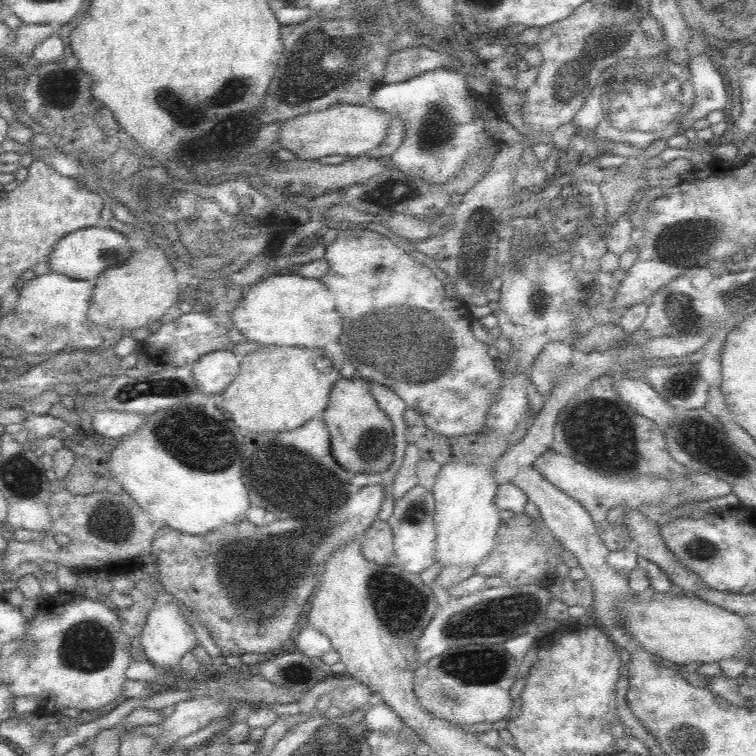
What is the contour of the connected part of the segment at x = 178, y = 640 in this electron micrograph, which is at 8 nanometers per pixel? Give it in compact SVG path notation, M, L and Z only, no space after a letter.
M164 596L157 597L152 608L148 610L148 618L139 637L142 644L141 657L146 658L162 672L167 672L169 666L176 666L182 656L191 652L197 644L194 629L180 611L180 604Z

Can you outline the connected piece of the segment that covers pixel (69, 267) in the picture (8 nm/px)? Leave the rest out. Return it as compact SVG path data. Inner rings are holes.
M106 224L94 225L67 234L57 246L54 246L47 262L50 270L56 273L83 281L92 281L102 271L126 264L126 260L130 260L133 252L137 250L137 245L132 237L125 236L109 226L106 228Z

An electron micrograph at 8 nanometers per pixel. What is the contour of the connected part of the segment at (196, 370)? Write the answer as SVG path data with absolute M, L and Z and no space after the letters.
M215 350L204 353L190 366L194 384L206 398L226 390L239 369L239 356L230 350Z

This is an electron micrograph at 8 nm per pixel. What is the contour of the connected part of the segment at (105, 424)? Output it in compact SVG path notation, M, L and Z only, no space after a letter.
M99 407L91 411L93 415L92 431L104 436L110 440L119 440L120 438L134 432L144 418L130 412L118 412L105 407Z

